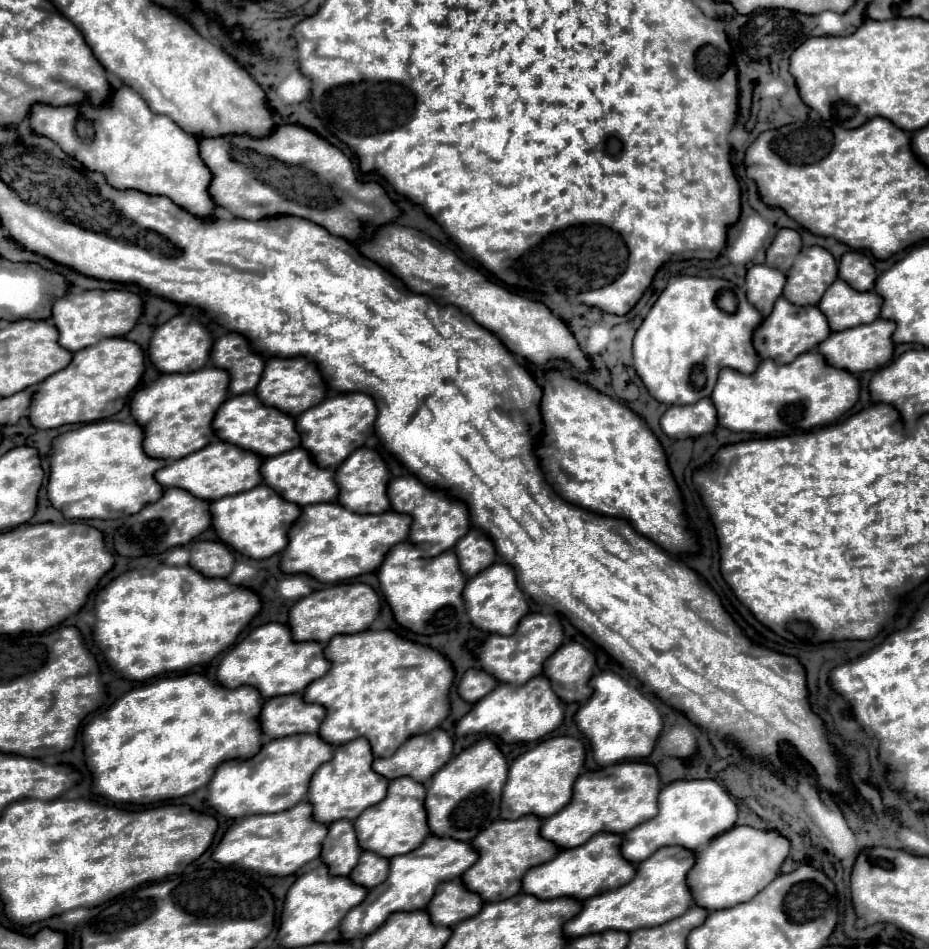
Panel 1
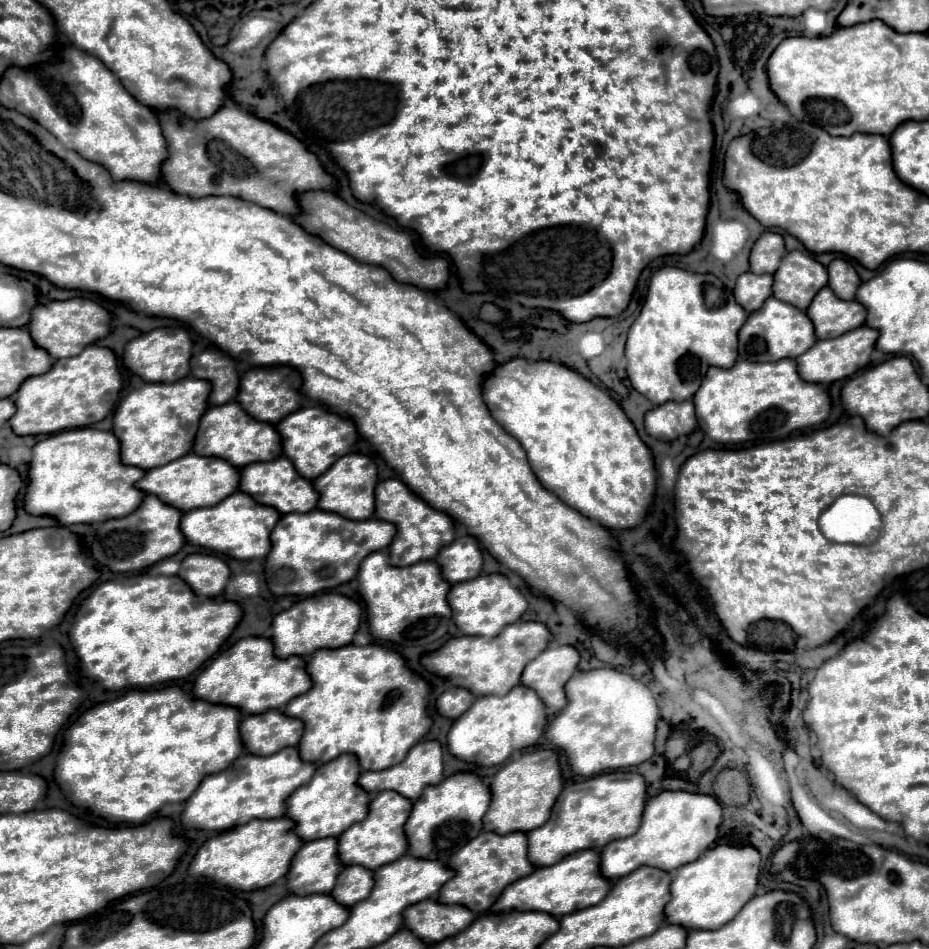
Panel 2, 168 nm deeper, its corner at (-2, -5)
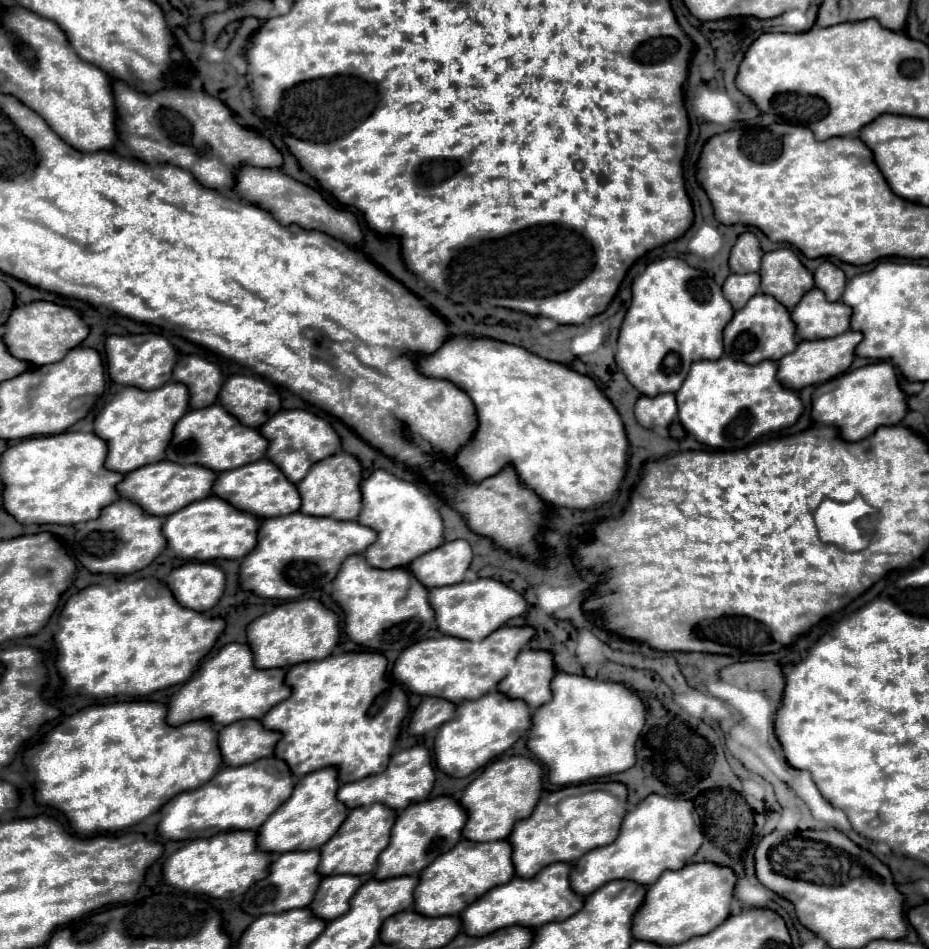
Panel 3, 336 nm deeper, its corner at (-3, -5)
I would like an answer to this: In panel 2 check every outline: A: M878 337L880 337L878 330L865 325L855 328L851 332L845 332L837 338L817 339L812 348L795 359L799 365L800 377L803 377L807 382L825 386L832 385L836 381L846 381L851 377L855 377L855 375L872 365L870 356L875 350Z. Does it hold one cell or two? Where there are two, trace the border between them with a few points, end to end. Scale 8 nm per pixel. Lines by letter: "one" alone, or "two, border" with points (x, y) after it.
A: one

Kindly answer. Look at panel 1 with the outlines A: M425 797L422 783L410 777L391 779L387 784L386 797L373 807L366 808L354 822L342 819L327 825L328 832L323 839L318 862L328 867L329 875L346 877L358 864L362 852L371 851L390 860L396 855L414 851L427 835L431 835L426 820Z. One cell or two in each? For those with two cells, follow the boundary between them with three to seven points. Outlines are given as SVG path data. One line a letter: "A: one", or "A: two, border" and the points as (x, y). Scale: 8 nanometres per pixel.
A: two, border (353, 822), (354, 837), (362, 851)

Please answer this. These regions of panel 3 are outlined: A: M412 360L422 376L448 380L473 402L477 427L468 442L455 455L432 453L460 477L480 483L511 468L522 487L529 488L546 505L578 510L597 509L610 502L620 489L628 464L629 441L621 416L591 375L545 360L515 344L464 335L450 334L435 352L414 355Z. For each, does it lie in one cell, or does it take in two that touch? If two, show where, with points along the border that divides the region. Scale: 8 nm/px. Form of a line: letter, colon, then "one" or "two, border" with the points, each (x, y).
A: one

